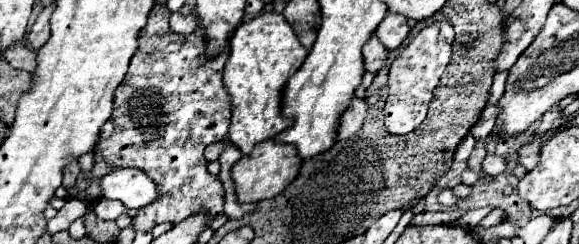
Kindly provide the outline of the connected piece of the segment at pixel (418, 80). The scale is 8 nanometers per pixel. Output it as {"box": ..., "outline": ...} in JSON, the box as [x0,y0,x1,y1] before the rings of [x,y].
{"box":[383,22,455,134],"outline":[[[447,22],[433,24],[425,30],[421,30],[419,36],[413,38],[411,44],[405,46],[403,52],[391,64],[389,82],[387,82],[389,96],[387,96],[383,112],[385,112],[385,126],[393,134],[409,134],[425,120],[433,90],[435,90],[441,74],[445,72],[445,66],[449,64],[453,36],[455,36],[455,32]]]}

